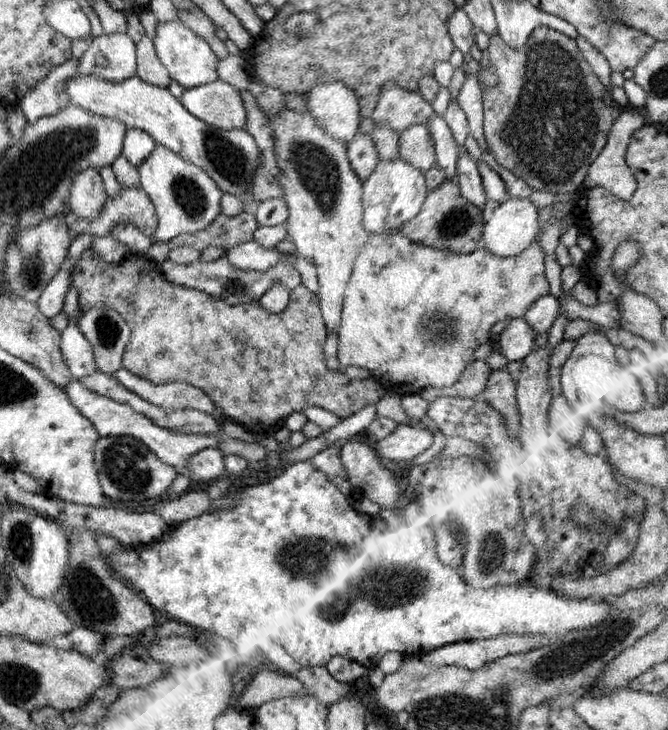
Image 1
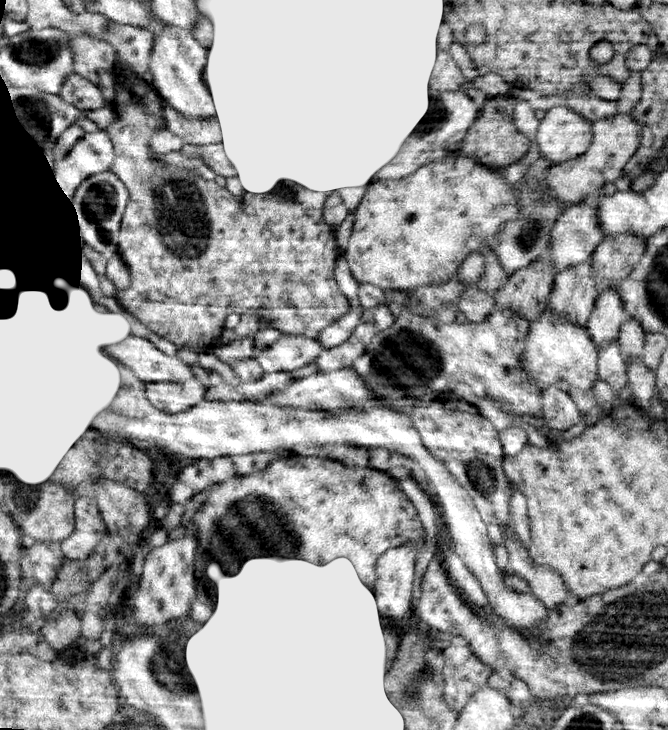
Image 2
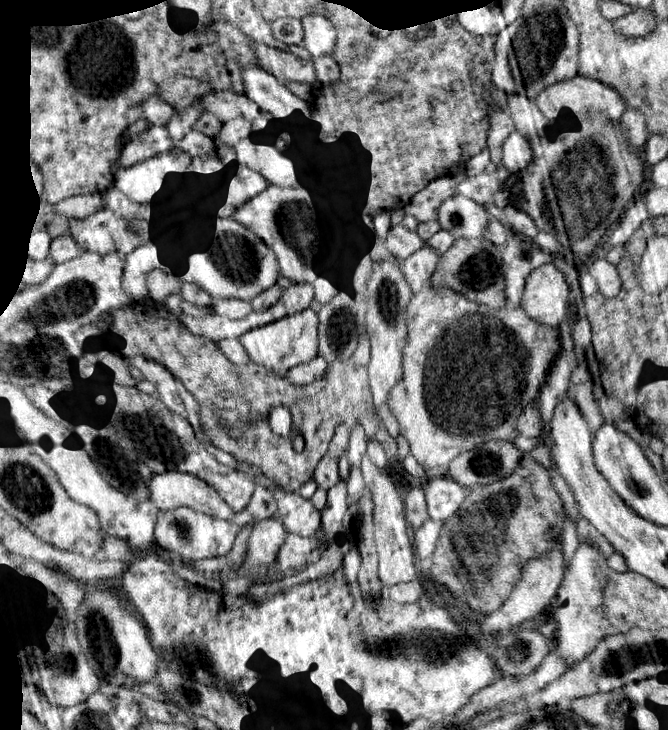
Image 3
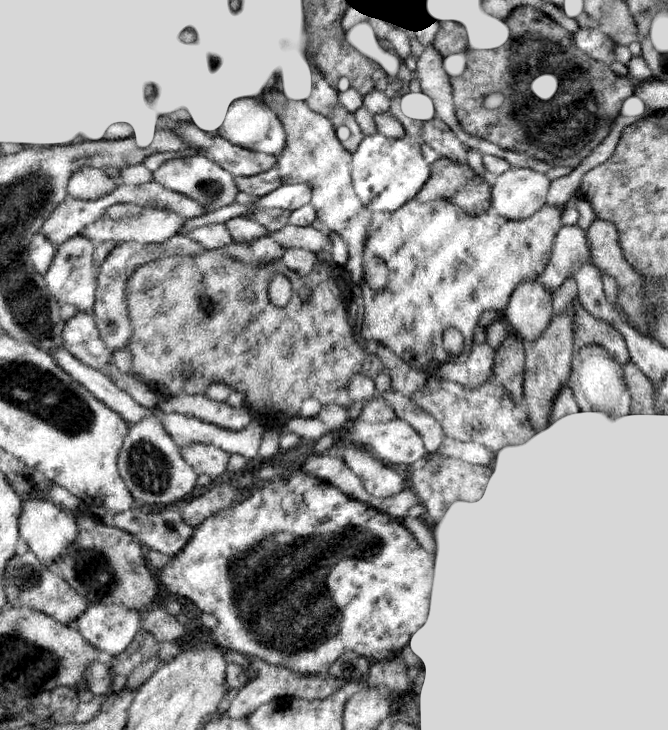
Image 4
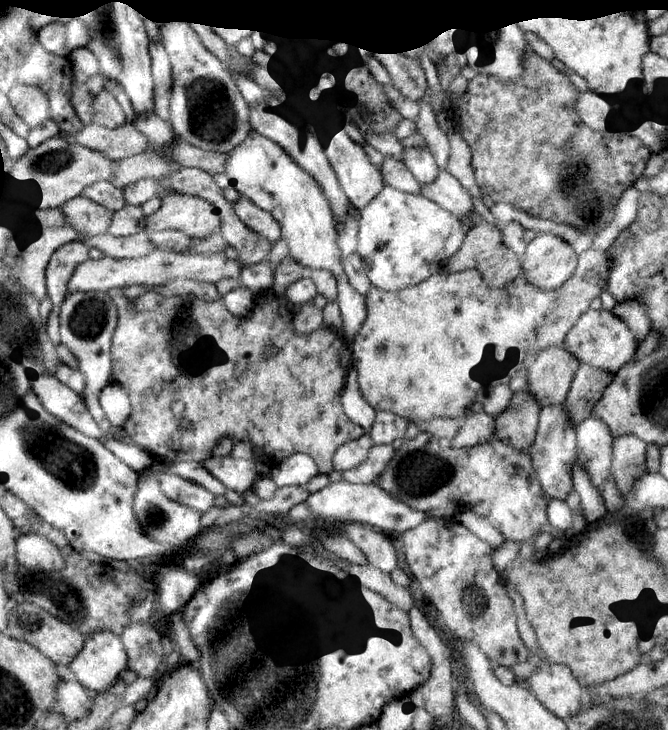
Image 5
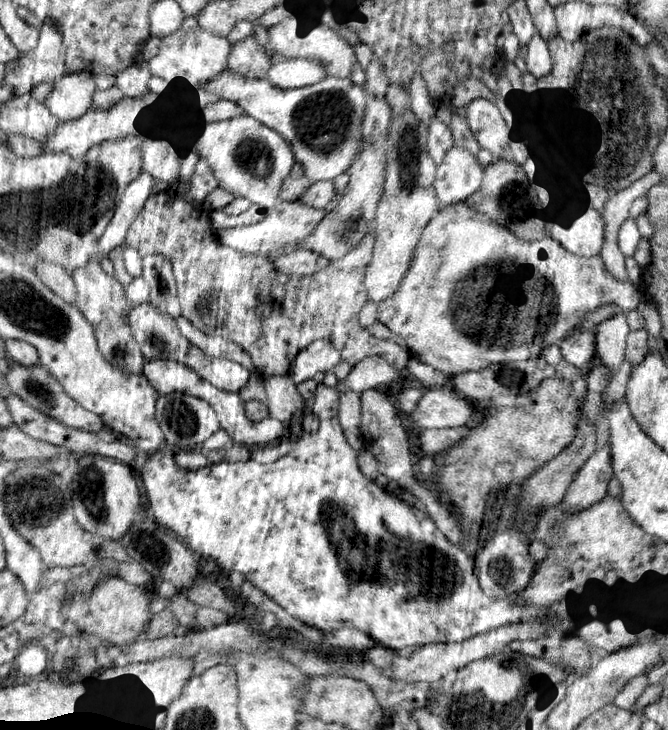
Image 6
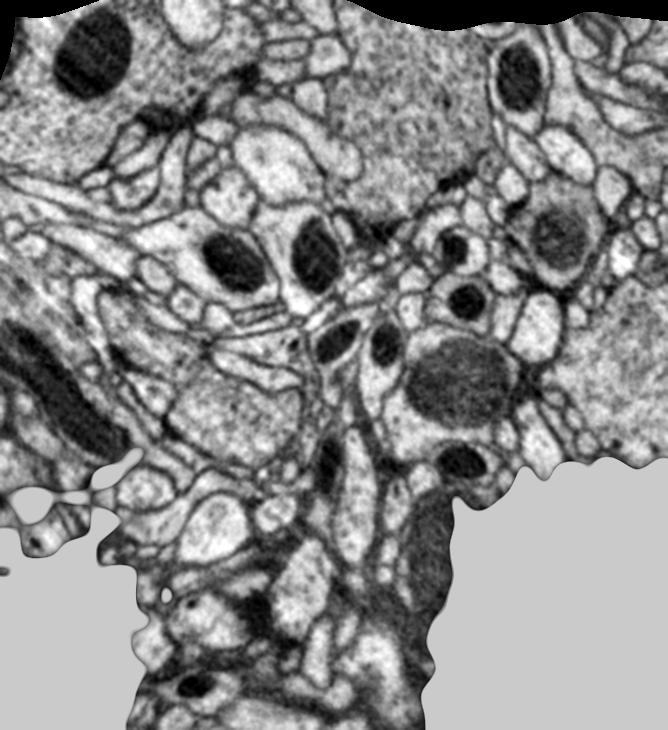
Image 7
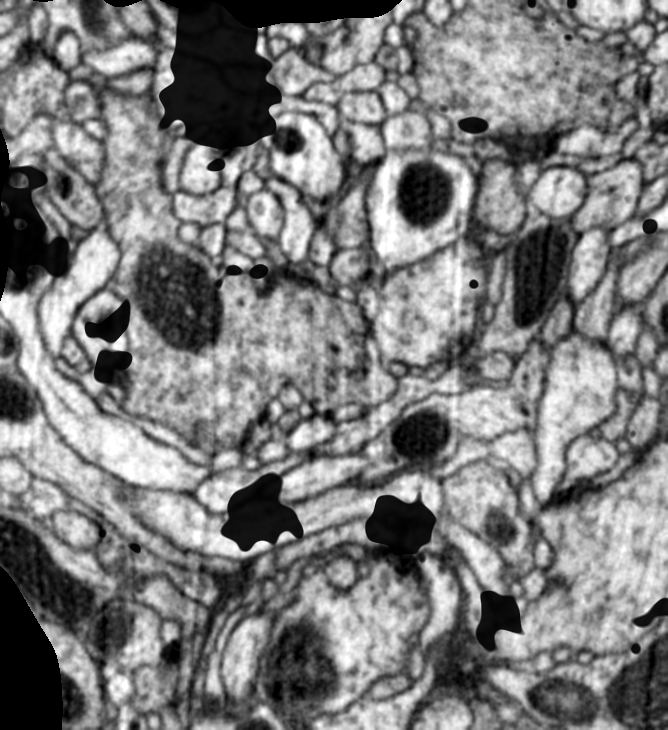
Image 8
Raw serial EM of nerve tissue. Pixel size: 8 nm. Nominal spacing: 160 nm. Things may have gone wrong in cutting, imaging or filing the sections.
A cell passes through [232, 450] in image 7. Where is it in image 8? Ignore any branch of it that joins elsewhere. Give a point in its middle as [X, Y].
[216, 325]

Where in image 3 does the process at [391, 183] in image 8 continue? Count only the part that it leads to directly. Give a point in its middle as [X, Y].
[418, 267]

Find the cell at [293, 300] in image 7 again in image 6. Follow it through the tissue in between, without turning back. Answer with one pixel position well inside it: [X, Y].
[325, 116]

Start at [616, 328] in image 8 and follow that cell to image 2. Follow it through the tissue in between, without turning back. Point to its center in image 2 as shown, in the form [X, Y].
[605, 324]

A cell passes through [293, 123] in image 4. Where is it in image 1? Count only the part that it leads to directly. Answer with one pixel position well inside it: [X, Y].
[325, 220]

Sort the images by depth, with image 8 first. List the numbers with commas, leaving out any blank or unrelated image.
8, 2, 5, 4, 1, 6, 3, 7

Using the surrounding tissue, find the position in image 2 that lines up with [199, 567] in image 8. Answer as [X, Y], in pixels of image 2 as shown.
[137, 450]

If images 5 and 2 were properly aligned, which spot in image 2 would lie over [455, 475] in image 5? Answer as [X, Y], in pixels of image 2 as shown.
[461, 362]

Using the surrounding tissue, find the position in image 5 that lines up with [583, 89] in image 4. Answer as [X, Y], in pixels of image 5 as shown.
[604, 161]

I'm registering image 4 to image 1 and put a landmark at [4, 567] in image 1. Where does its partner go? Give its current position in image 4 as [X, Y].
[23, 564]

